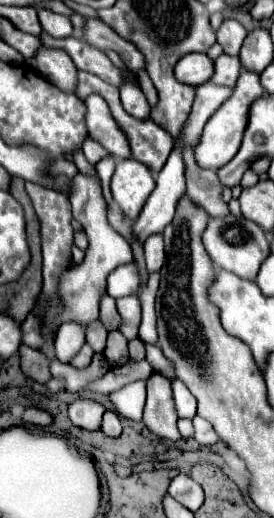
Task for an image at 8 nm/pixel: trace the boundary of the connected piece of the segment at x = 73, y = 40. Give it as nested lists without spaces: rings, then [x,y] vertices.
[[[44,31],[40,33],[40,41],[44,43],[44,47],[54,47],[54,49],[62,49],[66,51],[72,61],[76,63],[78,69],[82,71],[92,71],[94,75],[102,77],[104,81],[112,83],[112,85],[120,85],[122,83],[122,71],[118,67],[112,65],[112,61],[106,57],[104,51],[100,51],[98,47],[88,45],[84,39],[80,37],[64,37],[64,39],[54,39],[50,35],[46,35]]]

